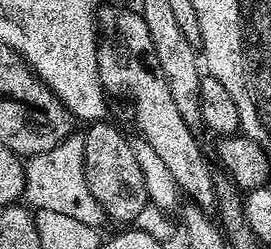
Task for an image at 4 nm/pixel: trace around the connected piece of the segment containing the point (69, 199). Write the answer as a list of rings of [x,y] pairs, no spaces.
[[[72,131],[57,147],[26,158],[23,170],[23,197],[32,210],[59,211],[82,223],[102,226],[102,221],[105,221],[103,208],[97,199],[93,199],[93,191],[89,191],[89,183],[85,179],[85,139],[82,132]]]

